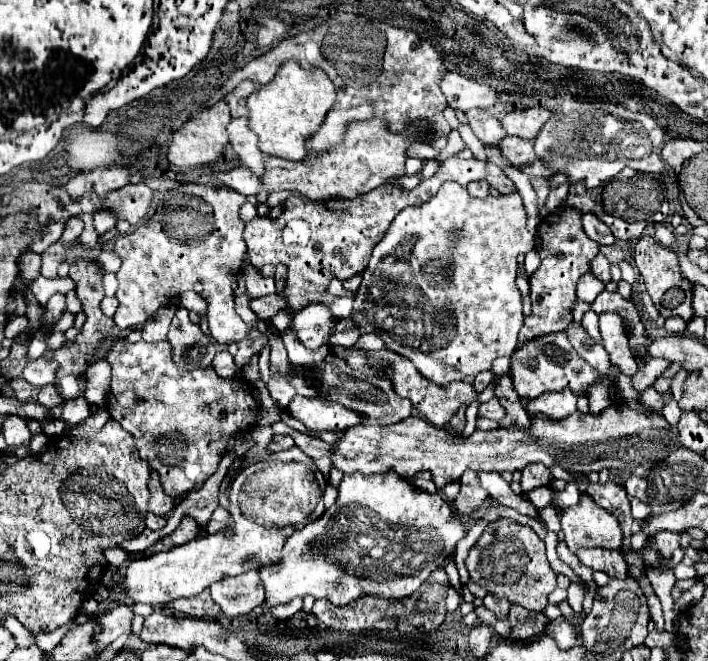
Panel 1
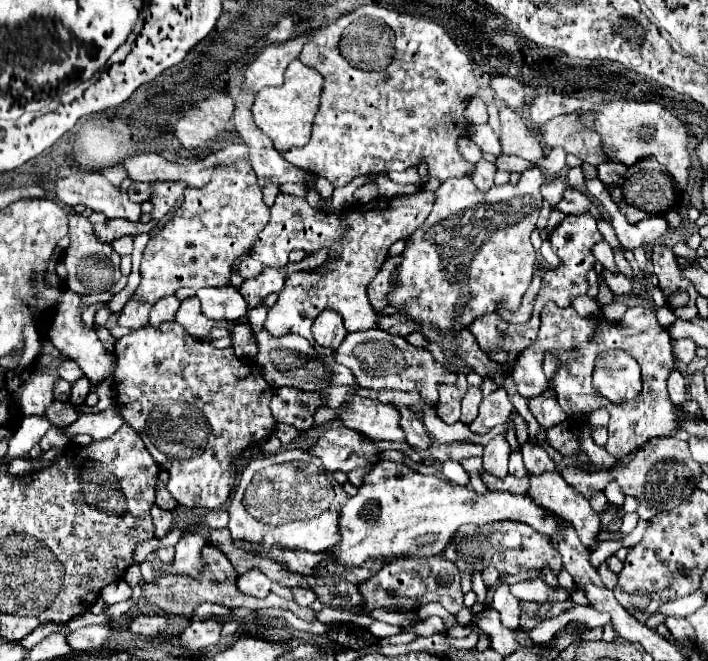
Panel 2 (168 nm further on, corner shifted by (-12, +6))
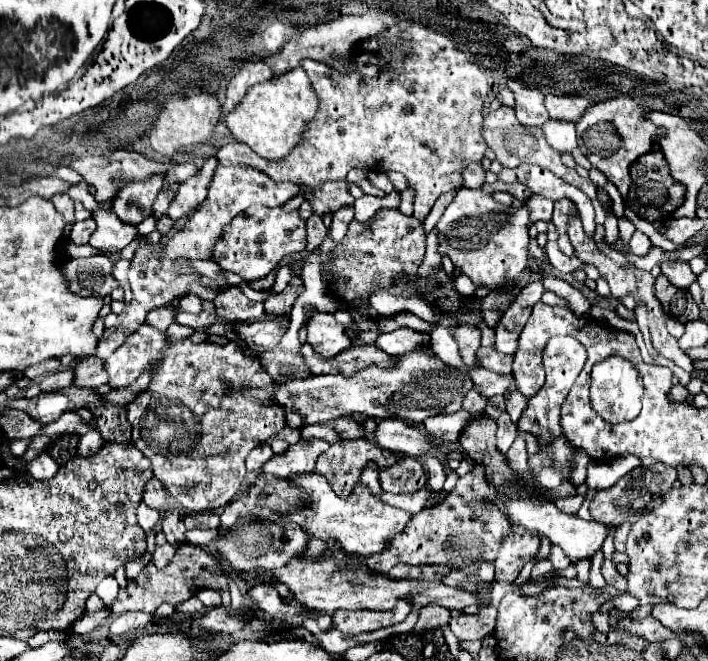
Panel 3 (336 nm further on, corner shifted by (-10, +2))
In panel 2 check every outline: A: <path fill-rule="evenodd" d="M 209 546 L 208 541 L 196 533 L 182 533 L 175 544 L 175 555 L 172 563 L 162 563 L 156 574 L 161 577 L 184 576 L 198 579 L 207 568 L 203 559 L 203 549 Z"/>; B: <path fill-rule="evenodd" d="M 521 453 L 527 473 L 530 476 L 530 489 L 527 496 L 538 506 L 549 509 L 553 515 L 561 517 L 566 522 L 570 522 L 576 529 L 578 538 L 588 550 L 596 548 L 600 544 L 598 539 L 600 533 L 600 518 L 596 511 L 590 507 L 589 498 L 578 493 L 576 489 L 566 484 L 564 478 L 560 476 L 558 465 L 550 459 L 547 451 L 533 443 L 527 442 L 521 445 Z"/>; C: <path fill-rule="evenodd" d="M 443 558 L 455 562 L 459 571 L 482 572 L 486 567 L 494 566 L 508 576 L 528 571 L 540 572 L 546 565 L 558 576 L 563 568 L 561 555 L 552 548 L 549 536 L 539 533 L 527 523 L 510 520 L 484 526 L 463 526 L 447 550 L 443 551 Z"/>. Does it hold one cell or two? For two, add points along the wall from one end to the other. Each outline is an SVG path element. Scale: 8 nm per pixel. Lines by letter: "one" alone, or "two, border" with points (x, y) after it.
A: one
B: two, border (557, 471), (546, 471), (542, 474), (530, 476)
C: one

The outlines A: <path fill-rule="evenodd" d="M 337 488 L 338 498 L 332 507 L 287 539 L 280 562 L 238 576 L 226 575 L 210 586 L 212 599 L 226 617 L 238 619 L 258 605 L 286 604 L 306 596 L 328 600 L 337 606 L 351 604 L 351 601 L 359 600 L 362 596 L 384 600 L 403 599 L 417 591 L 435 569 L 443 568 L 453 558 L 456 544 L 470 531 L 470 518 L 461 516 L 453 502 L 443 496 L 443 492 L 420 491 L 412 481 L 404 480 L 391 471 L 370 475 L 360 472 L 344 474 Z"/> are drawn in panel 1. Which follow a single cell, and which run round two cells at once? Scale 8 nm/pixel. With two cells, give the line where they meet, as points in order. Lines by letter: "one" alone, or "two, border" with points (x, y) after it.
A: two, border (257, 570), (260, 583), (264, 589), (265, 603)

